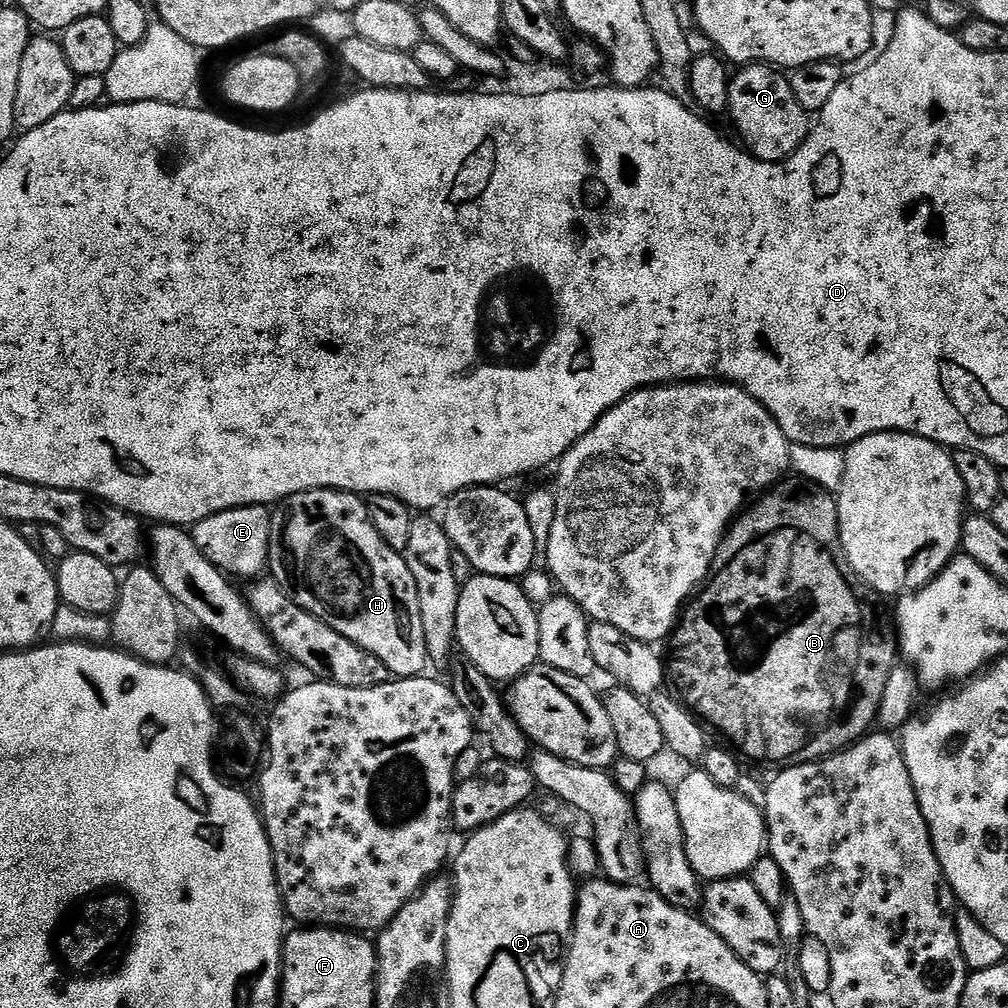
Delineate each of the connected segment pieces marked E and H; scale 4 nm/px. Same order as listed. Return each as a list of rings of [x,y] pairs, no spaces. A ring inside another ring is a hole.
[[[251,504],[245,508],[231,508],[214,514],[195,525],[196,545],[206,559],[225,573],[233,577],[259,577],[263,573],[260,571],[268,564],[268,555],[272,552],[272,516],[268,512],[271,511],[263,504]]]
[[[314,488],[310,492],[299,492],[297,496],[290,496],[286,501],[288,507],[288,525],[284,528],[284,544],[288,547],[288,556],[292,559],[292,568],[296,571],[296,594],[294,600],[303,611],[309,612],[311,616],[319,616],[324,623],[328,624],[338,634],[345,636],[350,642],[354,642],[363,652],[369,652],[382,666],[388,668],[389,673],[396,678],[407,678],[410,676],[425,675],[426,666],[429,667],[428,651],[426,650],[426,634],[422,630],[422,616],[419,613],[419,598],[416,580],[407,569],[407,563],[403,555],[395,552],[389,544],[381,538],[378,530],[374,530],[374,522],[370,522],[367,503],[357,493],[342,492],[335,488]]]

